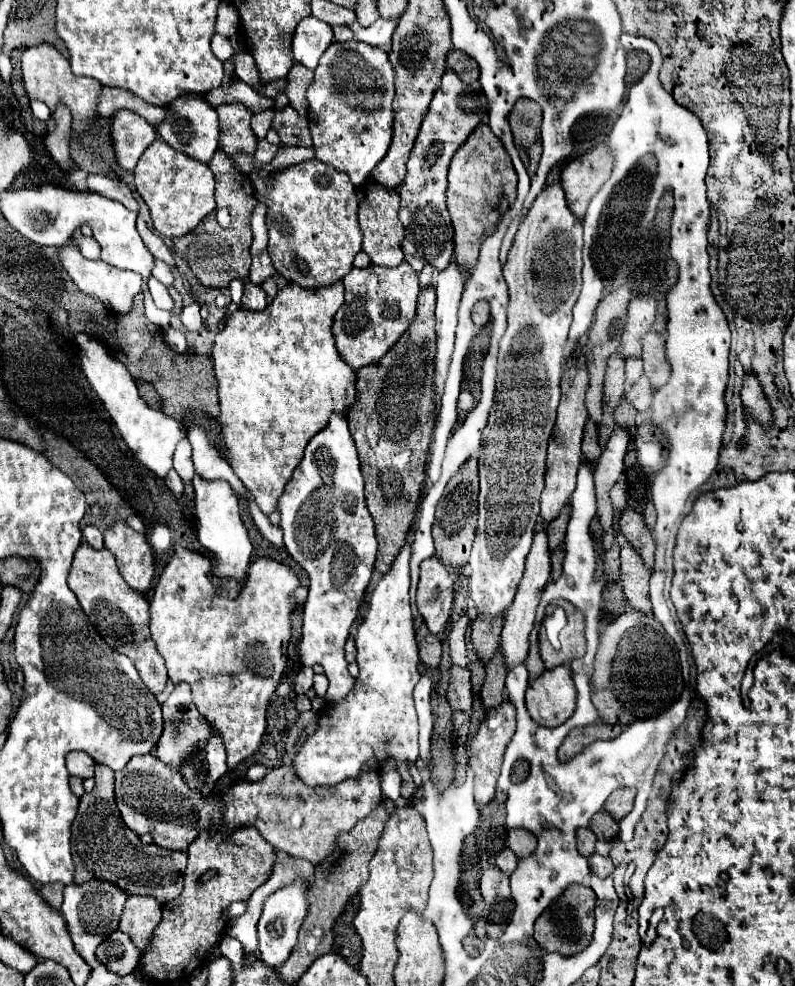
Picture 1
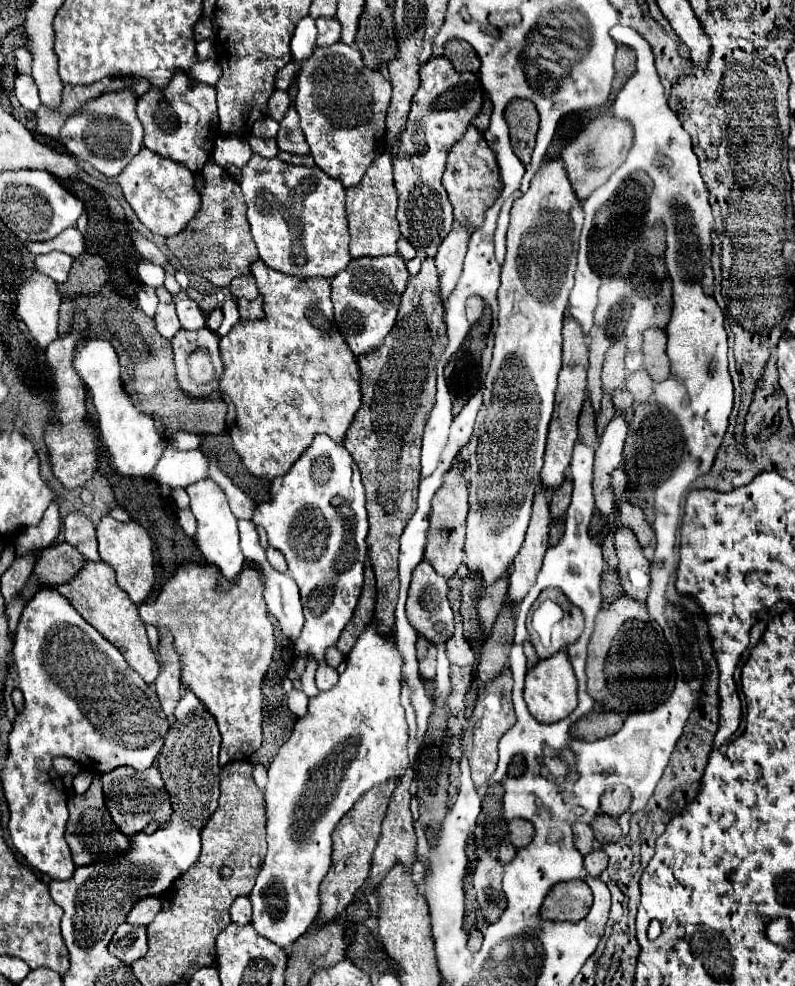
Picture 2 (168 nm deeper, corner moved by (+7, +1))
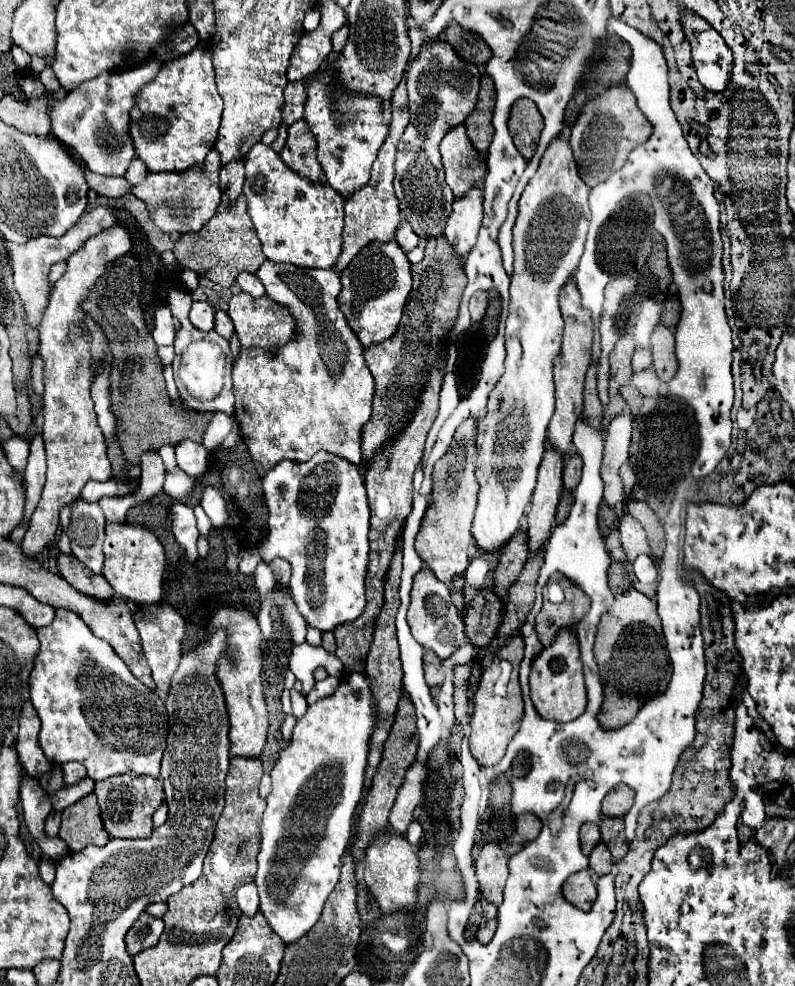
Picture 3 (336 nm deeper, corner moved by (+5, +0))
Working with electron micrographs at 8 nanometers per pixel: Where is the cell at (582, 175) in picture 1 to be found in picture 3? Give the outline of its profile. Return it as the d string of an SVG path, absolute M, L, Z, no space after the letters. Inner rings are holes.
M614 85L606 89L602 95L598 95L596 99L584 105L582 115L572 127L572 135L568 143L572 147L580 179L588 187L606 181L614 171L618 171L626 163L630 151L642 145L650 137L650 133L652 127L644 117L644 113L638 109L636 97L628 91L628 87Z

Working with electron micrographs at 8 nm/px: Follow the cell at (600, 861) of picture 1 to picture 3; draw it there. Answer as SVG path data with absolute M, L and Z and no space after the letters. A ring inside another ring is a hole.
M598 843L590 853L590 869L600 877L612 871L612 855L604 843Z

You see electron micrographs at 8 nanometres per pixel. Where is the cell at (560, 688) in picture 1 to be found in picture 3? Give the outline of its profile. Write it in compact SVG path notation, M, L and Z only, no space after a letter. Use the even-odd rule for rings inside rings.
M564 629L556 637L554 645L544 649L532 663L530 671L530 699L542 719L550 721L572 721L586 709L586 687L582 675L582 661L578 641L572 631Z

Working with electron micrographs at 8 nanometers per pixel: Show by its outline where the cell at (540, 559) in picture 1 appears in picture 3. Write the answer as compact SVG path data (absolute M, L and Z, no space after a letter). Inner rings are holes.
M546 445L544 459L538 469L538 485L532 495L532 509L526 515L526 545L530 555L540 553L552 533L554 515L562 493L562 467L564 459L550 445Z

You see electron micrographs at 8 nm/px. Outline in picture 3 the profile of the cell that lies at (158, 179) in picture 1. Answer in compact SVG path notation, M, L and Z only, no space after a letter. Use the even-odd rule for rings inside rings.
M136 157L132 163L130 163L130 167L128 167L128 171L126 171L126 175L124 175L132 185L136 185L136 183L142 183L146 177L148 177L148 167Z

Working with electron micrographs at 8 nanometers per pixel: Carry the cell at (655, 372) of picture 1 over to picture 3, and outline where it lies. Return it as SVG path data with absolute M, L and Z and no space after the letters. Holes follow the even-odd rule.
M658 325L652 333L652 367L656 369L660 381L670 381L678 369L674 355L674 333L664 325Z

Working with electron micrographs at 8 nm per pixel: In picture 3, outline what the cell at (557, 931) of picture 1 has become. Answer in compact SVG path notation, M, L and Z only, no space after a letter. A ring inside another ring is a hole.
M588 871L574 873L564 883L562 895L574 907L578 907L582 911L590 911L592 909L592 903L596 899L596 883L594 883L594 877L590 877Z

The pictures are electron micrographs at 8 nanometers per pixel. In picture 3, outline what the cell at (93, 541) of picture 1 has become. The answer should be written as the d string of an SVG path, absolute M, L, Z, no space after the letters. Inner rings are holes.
M78 501L72 509L72 519L70 519L70 527L68 527L68 537L72 541L72 553L94 573L102 571L102 541L104 541L104 513L100 509L98 503L84 503Z

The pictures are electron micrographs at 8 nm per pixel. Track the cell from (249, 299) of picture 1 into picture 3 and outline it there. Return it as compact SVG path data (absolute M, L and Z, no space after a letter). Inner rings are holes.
M240 273L238 279L236 279L236 283L238 283L238 287L240 287L244 293L248 293L248 295L252 295L252 297L262 297L262 295L264 295L264 285L262 285L260 279L258 279L256 275L252 275L252 273Z

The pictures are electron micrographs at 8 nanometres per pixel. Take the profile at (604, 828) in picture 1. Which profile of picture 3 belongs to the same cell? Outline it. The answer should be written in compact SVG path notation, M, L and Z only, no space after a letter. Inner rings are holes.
M604 817L600 821L600 835L602 835L602 843L608 845L608 849L610 849L610 853L612 853L614 859L620 859L620 857L626 855L628 843L626 843L622 819Z

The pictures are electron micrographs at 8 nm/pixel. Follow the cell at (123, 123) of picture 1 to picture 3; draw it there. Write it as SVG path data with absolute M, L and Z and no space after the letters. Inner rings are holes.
M150 59L150 61L142 63L142 65L138 65L136 69L128 69L128 71L122 71L122 73L102 73L102 75L90 79L90 81L84 81L82 85L78 85L76 89L72 89L66 95L66 99L50 103L48 111L50 111L50 119L52 119L52 133L64 145L68 145L84 161L84 165L90 171L100 173L100 175L124 175L126 169L128 169L128 165L130 165L130 161L136 155L132 137L128 133L132 105L136 103L136 93L144 85L148 85L150 81L154 81L154 77L160 71L160 67L162 67L162 63L158 63L156 59Z

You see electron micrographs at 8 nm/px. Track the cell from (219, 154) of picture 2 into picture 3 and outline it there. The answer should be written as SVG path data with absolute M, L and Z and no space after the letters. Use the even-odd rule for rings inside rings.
M212 149L206 155L204 163L198 163L182 173L149 173L147 179L137 186L130 185L124 177L104 177L104 175L92 173L90 169L84 169L84 177L88 181L88 187L100 195L120 197L126 193L134 194L145 202L149 216L158 229L162 229L164 233L182 235L190 231L200 231L206 225L206 221L216 213L216 207L220 203L218 163L220 163L220 153Z

